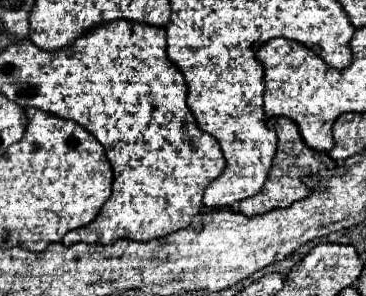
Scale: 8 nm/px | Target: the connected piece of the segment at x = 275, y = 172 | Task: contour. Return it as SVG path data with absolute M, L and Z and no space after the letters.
M269 118L267 120L267 126L275 130L277 138L279 138L279 144L277 144L277 154L273 158L273 168L271 168L271 174L265 182L265 186L261 188L259 194L255 194L253 198L249 200L241 200L239 202L239 212L245 214L245 216L257 216L257 214L265 214L273 208L287 208L291 206L293 202L297 200L303 200L311 188L305 186L303 178L305 176L315 176L319 174L321 170L321 164L323 164L323 156L319 152L315 152L313 148L309 148L301 134L299 134L299 128L293 120L287 120L287 118Z

